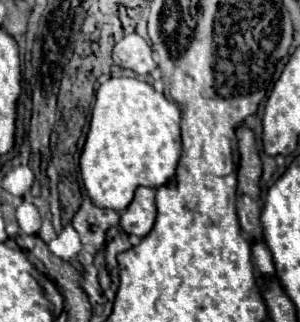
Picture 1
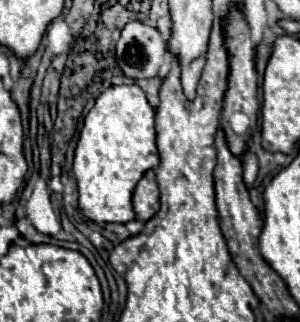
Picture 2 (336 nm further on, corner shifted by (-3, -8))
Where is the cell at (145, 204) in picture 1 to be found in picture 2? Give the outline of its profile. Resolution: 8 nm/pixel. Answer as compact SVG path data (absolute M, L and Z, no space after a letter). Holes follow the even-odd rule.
M149 170L139 180L133 192L133 210L139 222L147 222L151 216L159 212L159 188L155 182L155 172Z

